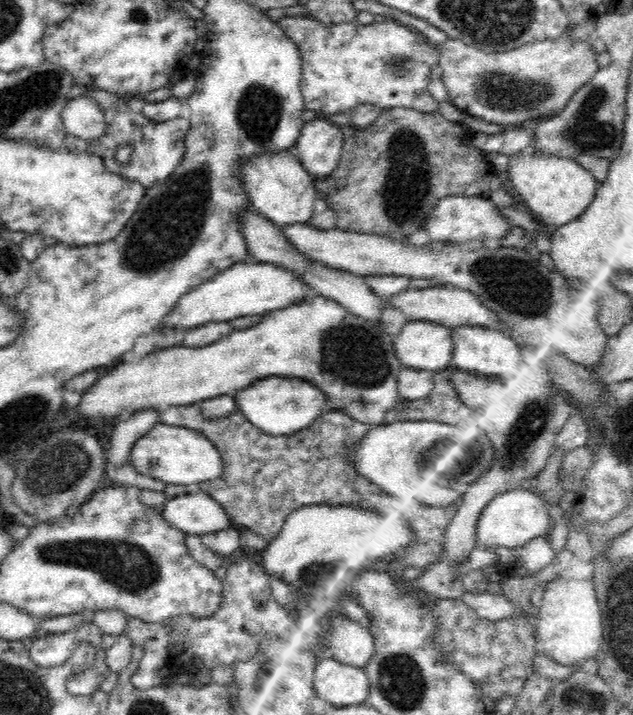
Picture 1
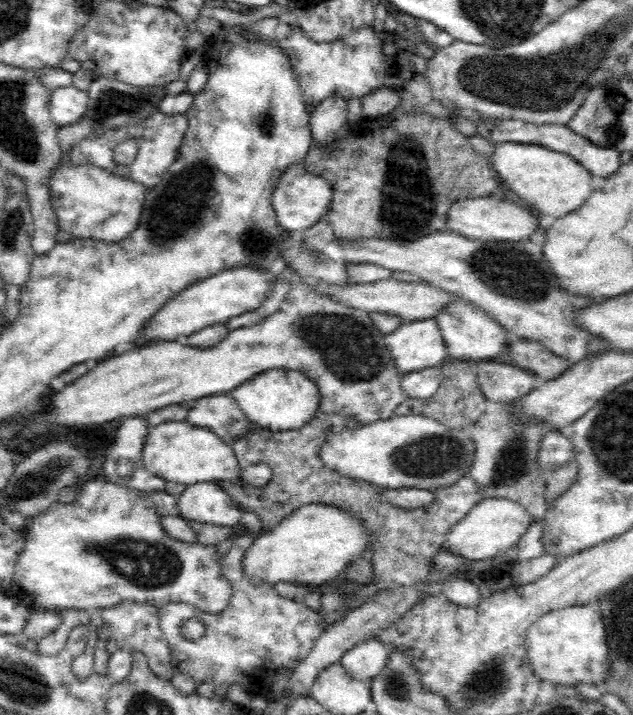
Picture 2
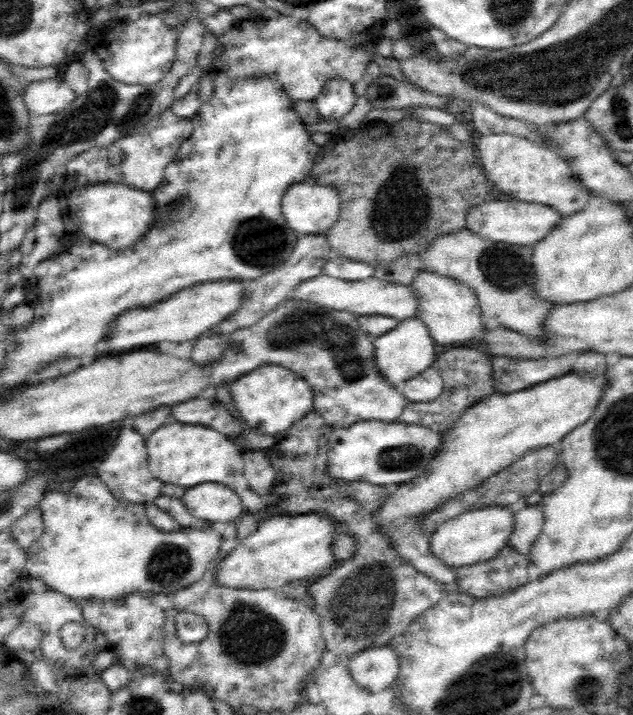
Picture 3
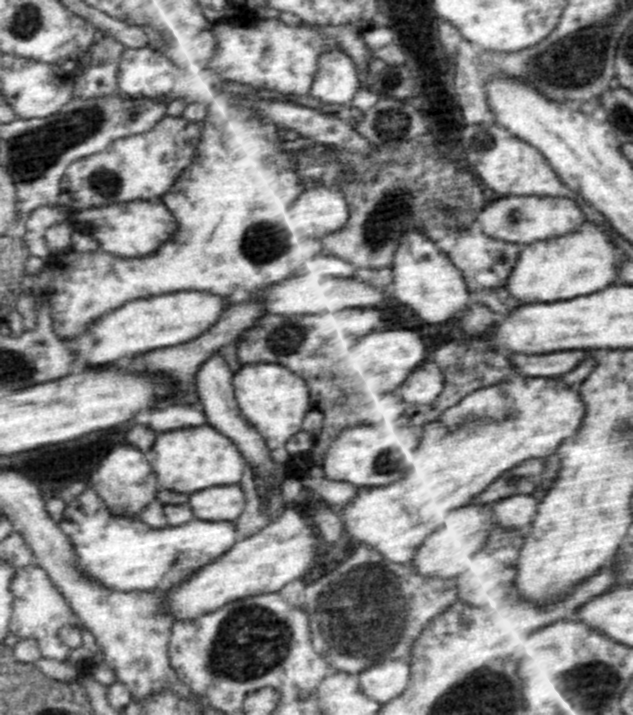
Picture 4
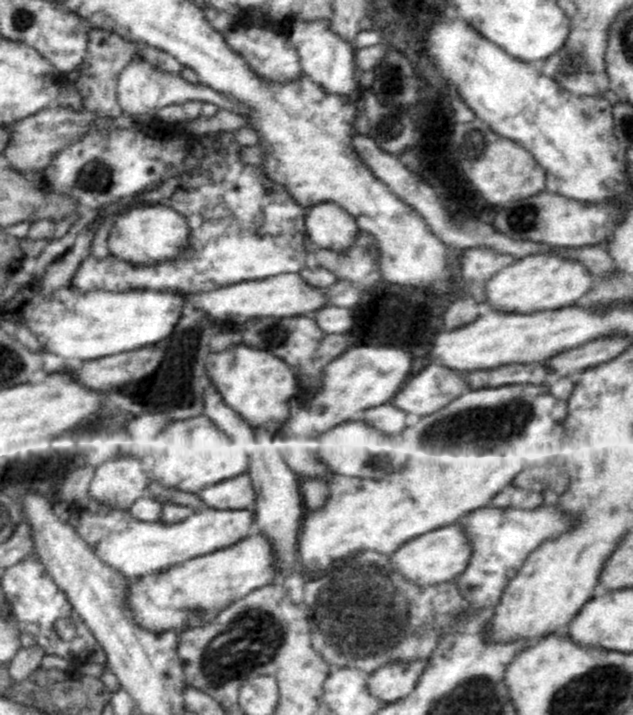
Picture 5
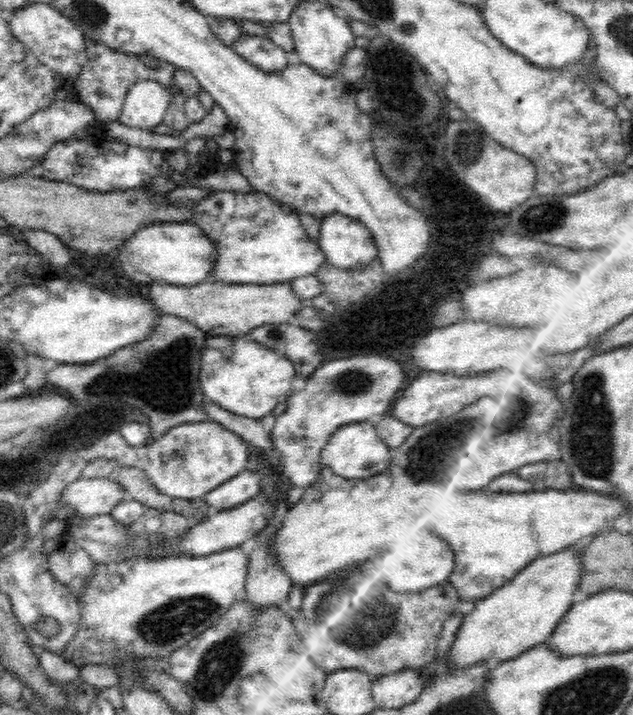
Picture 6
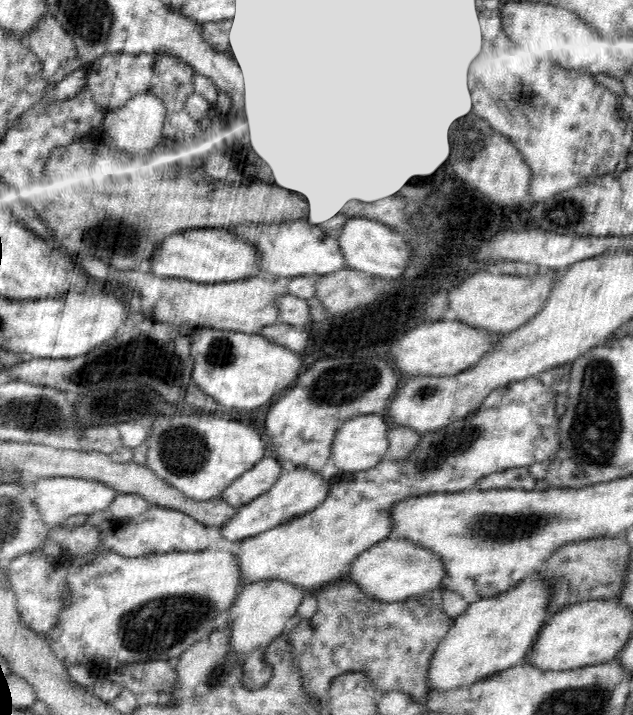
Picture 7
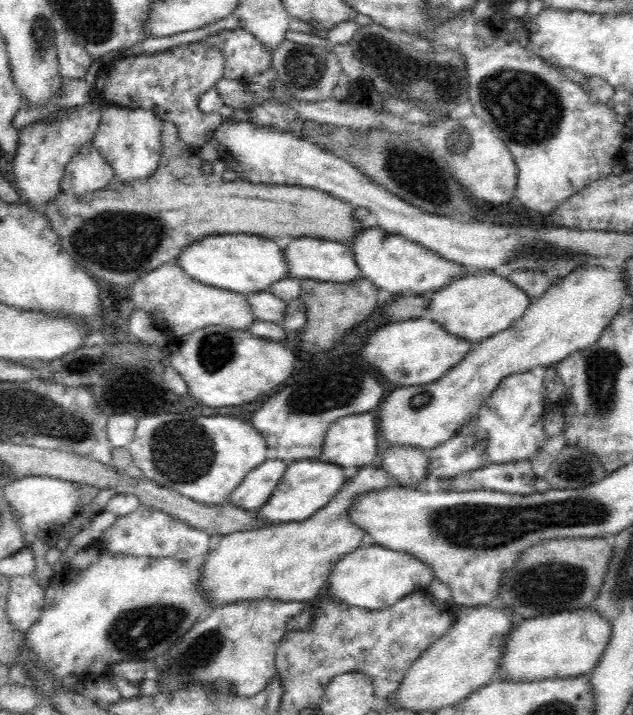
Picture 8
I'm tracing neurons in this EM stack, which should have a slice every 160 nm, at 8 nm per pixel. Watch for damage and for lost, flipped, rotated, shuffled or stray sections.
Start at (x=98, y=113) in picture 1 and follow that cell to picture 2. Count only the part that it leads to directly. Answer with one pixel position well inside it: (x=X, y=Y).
(x=68, y=104)

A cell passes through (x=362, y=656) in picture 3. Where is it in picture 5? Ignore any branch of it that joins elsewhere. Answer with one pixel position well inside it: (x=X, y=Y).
(x=394, y=682)

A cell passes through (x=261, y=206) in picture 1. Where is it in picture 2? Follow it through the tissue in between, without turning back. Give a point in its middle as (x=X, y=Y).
(x=301, y=201)

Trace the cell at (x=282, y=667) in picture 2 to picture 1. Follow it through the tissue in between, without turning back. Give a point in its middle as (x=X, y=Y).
(x=251, y=616)

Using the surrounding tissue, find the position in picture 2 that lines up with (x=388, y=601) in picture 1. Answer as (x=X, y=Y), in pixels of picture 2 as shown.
(x=385, y=606)

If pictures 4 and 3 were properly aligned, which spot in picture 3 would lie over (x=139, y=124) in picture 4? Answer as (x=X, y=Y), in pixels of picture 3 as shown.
(x=136, y=120)

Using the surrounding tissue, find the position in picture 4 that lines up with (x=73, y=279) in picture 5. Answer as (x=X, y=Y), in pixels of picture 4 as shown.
(x=81, y=283)

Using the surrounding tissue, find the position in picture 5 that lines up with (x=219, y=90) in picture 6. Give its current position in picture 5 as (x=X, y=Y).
(x=217, y=87)

